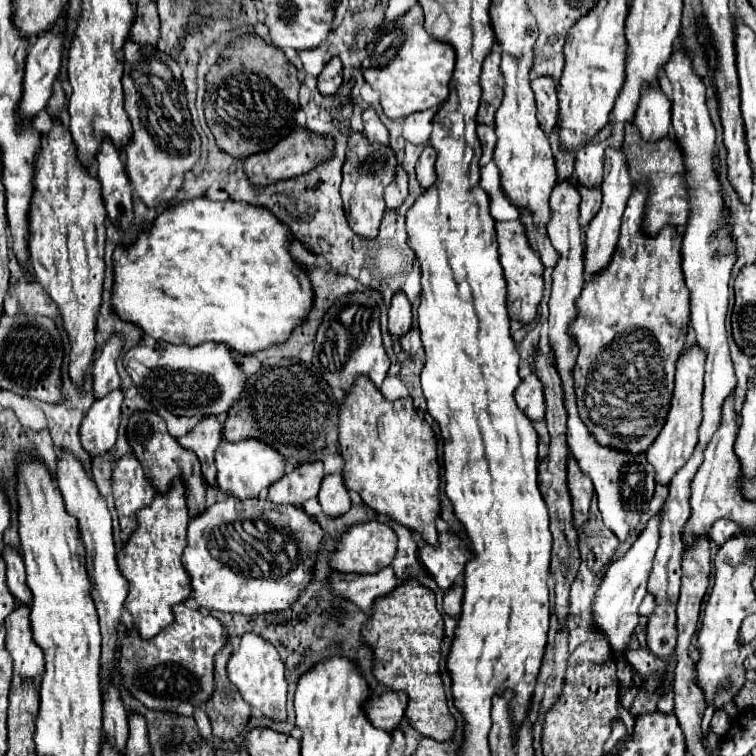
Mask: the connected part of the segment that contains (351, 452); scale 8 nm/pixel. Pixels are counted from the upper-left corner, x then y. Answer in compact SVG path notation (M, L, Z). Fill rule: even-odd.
M358 377L338 409L338 439L344 459L344 483L360 493L362 501L380 515L418 531L430 545L438 545L436 517L440 513L440 465L436 437L418 417L412 397L388 401L374 383Z

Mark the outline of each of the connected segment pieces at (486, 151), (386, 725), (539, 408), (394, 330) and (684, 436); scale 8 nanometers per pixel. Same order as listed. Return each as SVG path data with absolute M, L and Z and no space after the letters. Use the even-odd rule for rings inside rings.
M478 125L478 139L482 143L482 159L480 159L480 165L486 165L492 159L494 147L496 147L494 127L492 125Z
M372 691L364 705L364 711L374 727L392 731L394 727L400 725L406 705L408 695L404 691L380 691L380 693Z
M530 373L528 377L522 379L518 385L518 391L514 391L516 405L532 419L532 421L542 421L544 419L544 409L546 405L542 403L542 383L538 383L538 377Z
M398 291L392 297L392 305L388 311L388 331L392 337L402 337L412 327L412 305L404 291Z
M692 345L688 347L678 363L676 363L676 387L674 387L674 397L670 403L670 413L666 417L666 425L660 431L658 439L646 451L650 465L656 471L656 483L670 483L674 471L678 471L686 459L690 459L696 441L698 441L698 423L702 421L702 383L704 383L704 359L706 353L698 347Z

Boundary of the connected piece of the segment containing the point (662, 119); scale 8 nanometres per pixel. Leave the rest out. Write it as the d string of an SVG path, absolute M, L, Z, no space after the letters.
M644 87L634 125L646 141L664 139L670 133L670 101L660 87Z

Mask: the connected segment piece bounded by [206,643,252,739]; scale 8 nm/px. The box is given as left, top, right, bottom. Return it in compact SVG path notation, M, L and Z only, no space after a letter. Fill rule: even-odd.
M226 643L214 657L214 693L206 701L206 715L212 723L212 731L218 739L238 737L250 719L250 705L240 697L238 689L230 683L226 675L226 663L232 653L232 645Z

